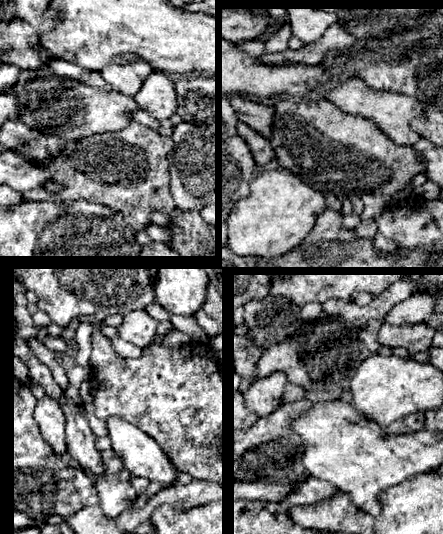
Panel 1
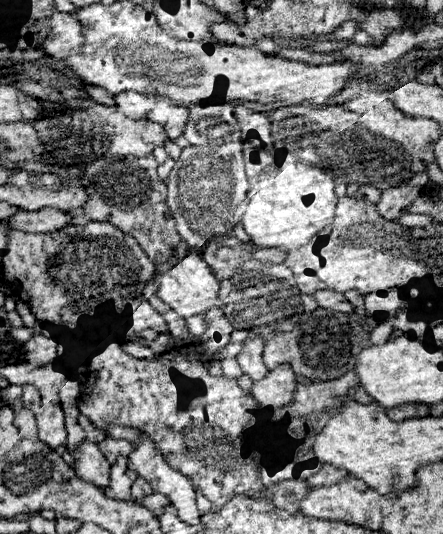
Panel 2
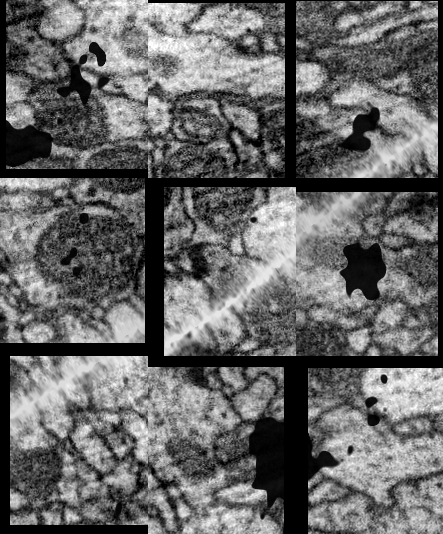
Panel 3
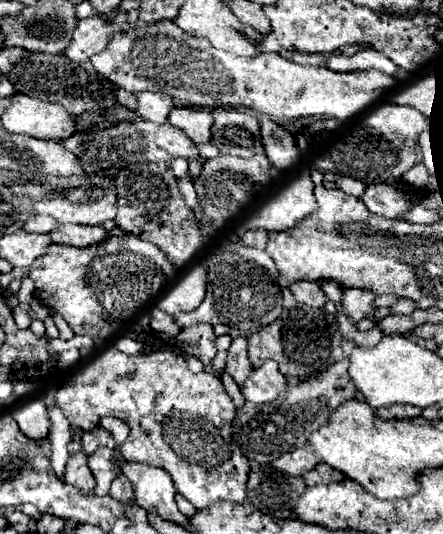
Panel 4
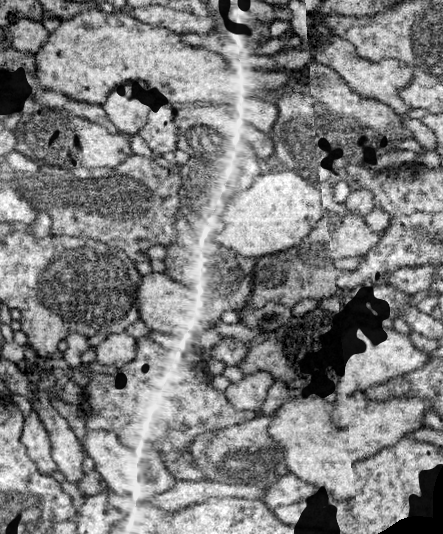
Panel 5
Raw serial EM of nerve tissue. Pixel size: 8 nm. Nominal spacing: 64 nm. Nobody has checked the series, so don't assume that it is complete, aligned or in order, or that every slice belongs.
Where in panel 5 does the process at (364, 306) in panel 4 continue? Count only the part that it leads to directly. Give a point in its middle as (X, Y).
(410, 281)

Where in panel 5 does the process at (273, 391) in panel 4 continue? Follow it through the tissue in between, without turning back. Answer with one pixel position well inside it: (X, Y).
(248, 395)

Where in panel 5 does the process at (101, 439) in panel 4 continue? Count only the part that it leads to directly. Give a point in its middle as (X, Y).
(91, 485)

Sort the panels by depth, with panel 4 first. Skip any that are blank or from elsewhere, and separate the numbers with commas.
4, 2, 3, 1, 5

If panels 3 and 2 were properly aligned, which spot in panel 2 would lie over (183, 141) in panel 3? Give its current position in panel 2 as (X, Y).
(192, 143)

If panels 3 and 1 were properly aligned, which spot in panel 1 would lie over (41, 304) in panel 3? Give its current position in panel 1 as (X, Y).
(64, 316)

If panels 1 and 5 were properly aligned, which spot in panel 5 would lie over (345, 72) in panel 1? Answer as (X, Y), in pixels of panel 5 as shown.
(345, 40)

